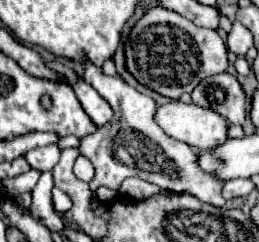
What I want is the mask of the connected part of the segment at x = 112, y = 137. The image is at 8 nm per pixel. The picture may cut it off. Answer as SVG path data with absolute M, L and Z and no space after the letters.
M84 63L84 81L90 83L116 111L112 123L98 127L98 131L84 137L78 147L80 155L88 157L92 161L92 165L96 167L94 179L89 182L96 201L99 201L96 190L100 185L120 187L120 183L126 177L140 177L140 179L146 179L148 183L154 183L162 189L176 191L176 193L186 191L204 203L224 207L224 203L226 203L222 197L224 181L202 171L202 167L198 163L200 153L194 147L174 141L172 137L168 137L162 131L162 127L154 121L154 113L156 113L158 105L150 97L138 93L134 87L126 85L122 79L104 75L102 69L92 63Z

